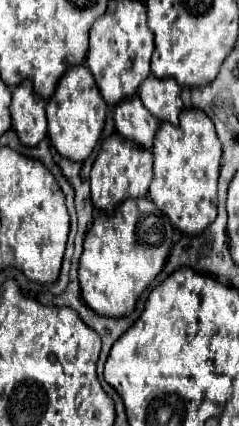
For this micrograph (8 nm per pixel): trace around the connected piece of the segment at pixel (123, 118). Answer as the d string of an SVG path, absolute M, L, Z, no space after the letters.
M134 96L134 98L130 98L130 100L116 106L114 122L116 122L116 130L124 138L132 140L134 144L138 144L142 148L152 148L154 134L160 126L158 118L154 118L142 106L142 100L138 96Z

